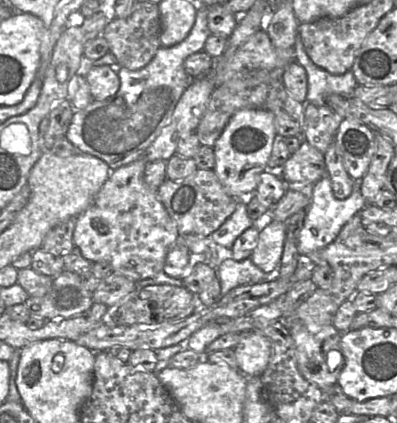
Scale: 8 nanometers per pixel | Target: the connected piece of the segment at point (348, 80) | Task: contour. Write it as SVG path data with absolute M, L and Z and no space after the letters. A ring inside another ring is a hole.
M299 32L294 44L295 62L300 64L307 73L307 102L316 106L326 105L331 94L343 97L354 97L358 86L354 73L350 70L344 74L331 74L318 67L306 53Z

